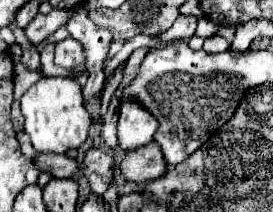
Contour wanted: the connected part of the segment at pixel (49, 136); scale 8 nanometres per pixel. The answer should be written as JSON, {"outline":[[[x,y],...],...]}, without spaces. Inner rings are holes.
{"outline":[[[44,77],[22,95],[20,105],[26,117],[24,129],[30,135],[36,151],[66,153],[70,149],[80,149],[86,143],[92,119],[82,105],[82,89],[74,79]]]}

